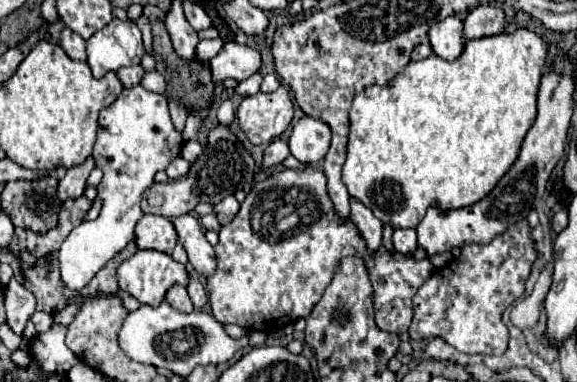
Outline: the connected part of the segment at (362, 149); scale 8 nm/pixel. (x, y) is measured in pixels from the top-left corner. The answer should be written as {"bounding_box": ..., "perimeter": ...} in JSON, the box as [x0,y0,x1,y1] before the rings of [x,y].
{"bounding_box":[343,28,547,228],"perimeter":[[[517,28],[513,34],[509,32],[501,32],[489,38],[475,38],[475,40],[467,40],[463,46],[463,52],[457,60],[447,62],[443,58],[439,58],[437,54],[431,54],[425,60],[419,62],[409,62],[407,68],[389,82],[387,88],[383,86],[367,86],[363,92],[359,92],[353,100],[349,118],[351,118],[351,132],[349,132],[349,152],[347,152],[347,160],[343,164],[343,184],[347,186],[349,194],[353,198],[357,198],[359,202],[363,202],[367,208],[371,208],[371,212],[383,222],[383,224],[393,224],[395,228],[415,228],[421,218],[425,216],[429,206],[437,206],[441,210],[455,210],[455,208],[463,208],[463,206],[471,206],[475,202],[479,202],[481,198],[485,198],[501,180],[501,176],[511,168],[511,164],[517,160],[519,156],[519,148],[521,142],[527,134],[527,130],[531,128],[531,124],[535,122],[537,116],[537,90],[539,90],[539,80],[543,76],[543,68],[545,68],[545,60],[547,60],[547,40],[543,40],[539,34],[527,30],[527,28]]]}

